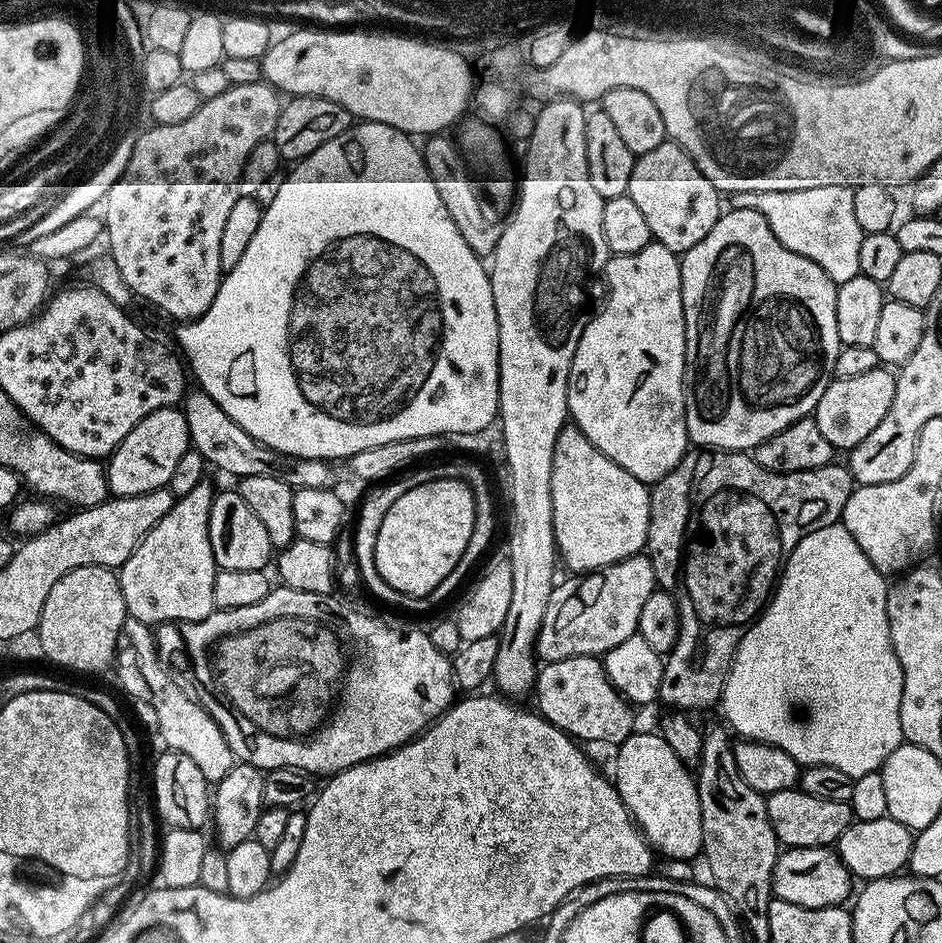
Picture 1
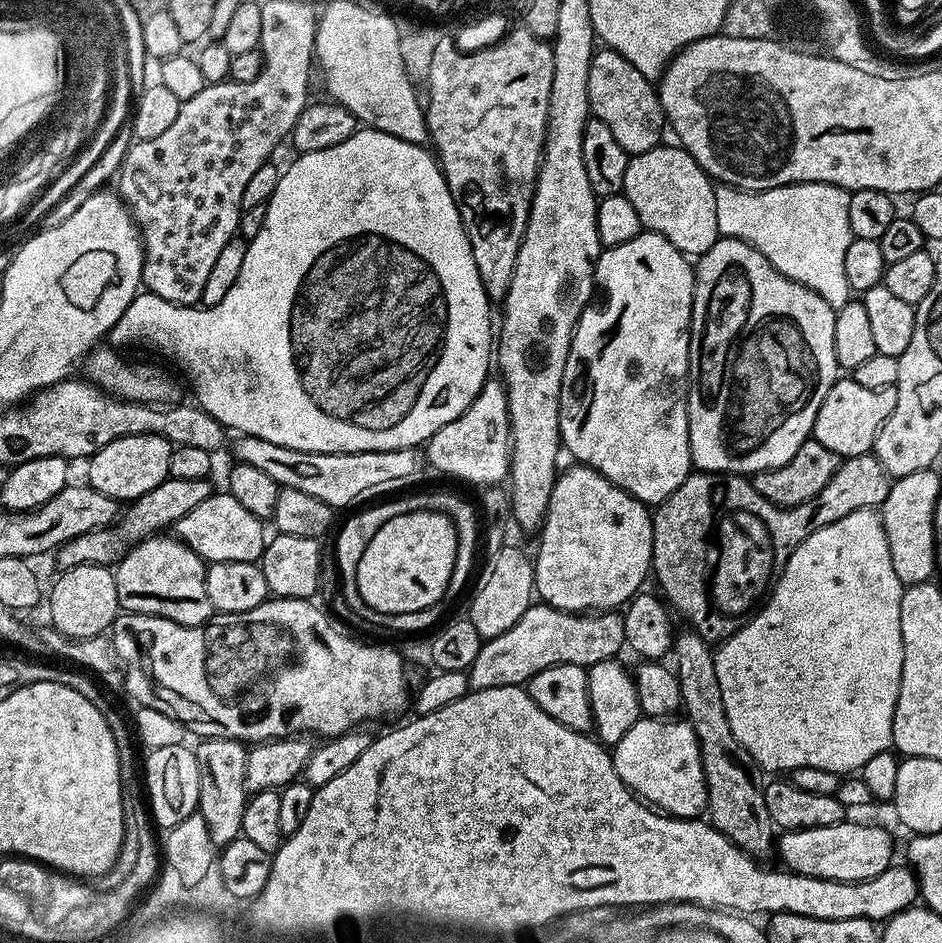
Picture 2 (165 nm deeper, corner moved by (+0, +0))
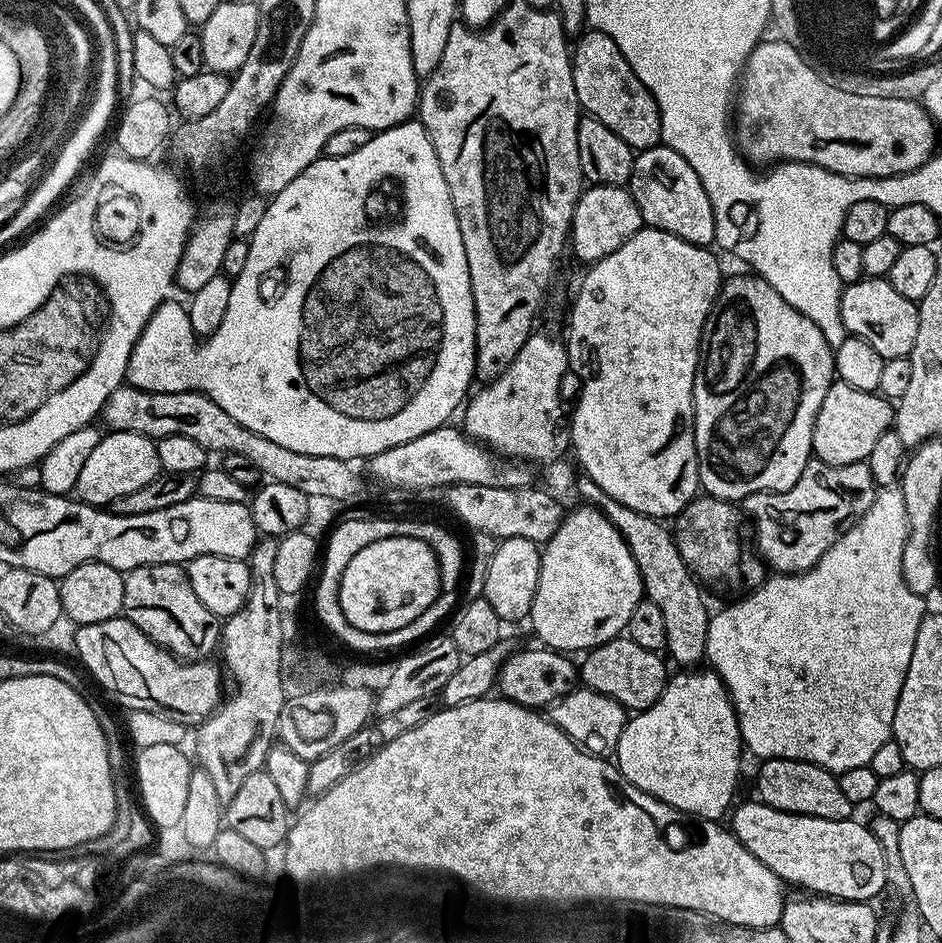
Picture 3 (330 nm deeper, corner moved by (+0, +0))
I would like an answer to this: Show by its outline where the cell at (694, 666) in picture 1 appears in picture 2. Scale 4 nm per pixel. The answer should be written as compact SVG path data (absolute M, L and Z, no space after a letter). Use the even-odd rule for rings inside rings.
M863 452L861 456L850 456L841 459L838 470L826 486L814 498L806 502L796 504L793 508L781 508L780 505L762 498L758 490L754 490L751 479L747 476L734 476L727 472L701 472L693 471L666 498L661 504L655 505L652 512L652 567L651 575L656 576L660 583L659 591L663 599L667 601L673 609L676 608L684 615L684 620L689 629L699 634L703 640L709 642L723 642L732 637L739 629L732 626L732 622L720 618L720 616L710 616L702 592L702 578L704 578L704 560L706 560L706 550L704 550L704 536L710 526L710 496L712 492L734 492L734 498L746 498L746 508L750 506L756 510L756 516L760 516L760 534L764 534L764 528L768 528L768 534L772 534L772 542L776 550L786 550L788 544L780 542L784 536L780 536L776 530L778 528L788 528L790 544L797 548L814 530L822 530L822 526L830 526L838 522L838 518L846 518L846 514L854 514L854 510L863 508L875 509L886 502L886 494L890 494L893 481L890 479L888 471L878 462L878 458L872 452Z

